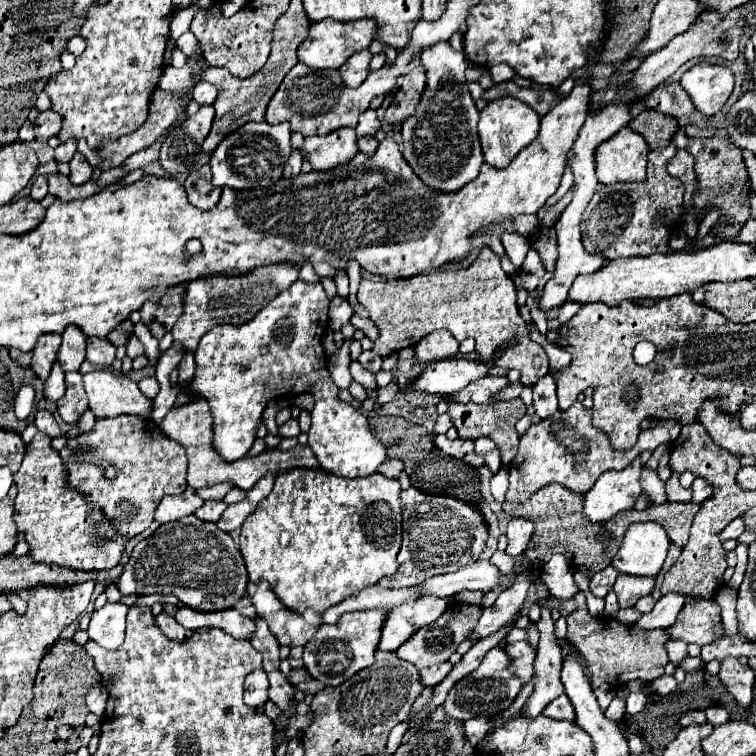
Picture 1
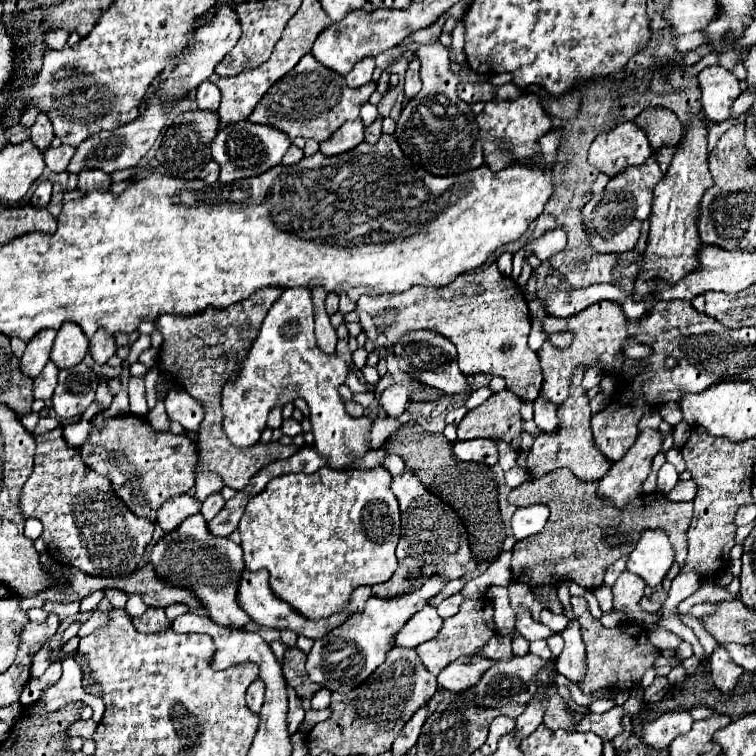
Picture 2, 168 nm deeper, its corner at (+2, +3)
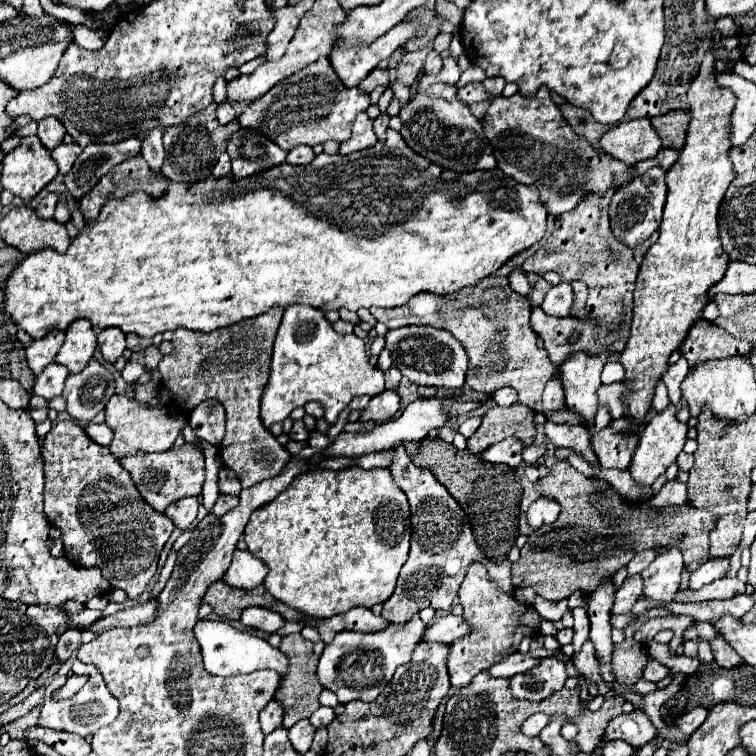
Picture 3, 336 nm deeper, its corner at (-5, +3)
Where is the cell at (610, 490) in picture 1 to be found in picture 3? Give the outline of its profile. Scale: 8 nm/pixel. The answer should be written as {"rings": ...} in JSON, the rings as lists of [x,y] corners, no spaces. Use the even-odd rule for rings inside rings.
{"rings":[[[670,404],[664,412],[658,412],[654,414],[654,418],[646,424],[644,432],[640,434],[640,442],[638,442],[638,448],[632,456],[632,462],[630,462],[630,468],[628,472],[632,474],[634,482],[636,484],[644,484],[644,486],[652,486],[654,480],[666,472],[666,468],[676,460],[676,456],[682,452],[684,448],[684,442],[686,442],[686,434],[688,434],[688,424],[680,422],[676,418],[676,412],[680,410],[680,406],[674,406]]]}

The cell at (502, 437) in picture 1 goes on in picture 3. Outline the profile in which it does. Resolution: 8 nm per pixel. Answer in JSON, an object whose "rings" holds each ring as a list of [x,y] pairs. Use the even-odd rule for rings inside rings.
{"rings":[[[512,404],[508,408],[494,406],[490,408],[480,428],[468,438],[466,448],[472,454],[480,454],[482,448],[488,448],[494,442],[500,442],[504,438],[522,438],[524,446],[530,446],[536,438],[536,426],[534,426],[534,412],[524,404]]]}

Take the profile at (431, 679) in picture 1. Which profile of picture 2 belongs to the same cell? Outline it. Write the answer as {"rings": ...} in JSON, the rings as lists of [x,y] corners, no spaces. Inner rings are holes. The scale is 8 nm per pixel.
{"rings":[[[481,654],[473,658],[459,658],[441,670],[441,674],[437,676],[437,682],[439,686],[451,692],[465,692],[471,688],[471,684],[481,680],[481,672],[485,672],[485,668],[491,668],[491,666],[493,666],[493,660]]]}

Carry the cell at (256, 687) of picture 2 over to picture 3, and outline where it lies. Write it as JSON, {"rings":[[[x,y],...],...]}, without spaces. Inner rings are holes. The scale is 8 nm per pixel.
{"rings":[[[270,700],[266,704],[266,708],[260,712],[260,726],[262,726],[262,732],[268,734],[272,732],[272,728],[280,726],[282,724],[282,716],[284,716],[284,708],[278,700]]]}

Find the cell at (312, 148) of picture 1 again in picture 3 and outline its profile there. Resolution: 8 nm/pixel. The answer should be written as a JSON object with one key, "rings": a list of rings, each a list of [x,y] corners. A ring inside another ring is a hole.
{"rings":[[[360,114],[354,120],[352,126],[352,136],[344,142],[340,142],[340,154],[350,154],[350,152],[358,152],[364,148],[370,148],[376,144],[376,136],[372,130],[372,120],[368,118],[368,114]]]}

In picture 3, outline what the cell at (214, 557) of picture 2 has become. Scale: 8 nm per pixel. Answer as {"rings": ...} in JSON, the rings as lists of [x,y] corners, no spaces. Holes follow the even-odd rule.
{"rings":[[[250,606],[244,608],[240,614],[240,624],[244,624],[246,628],[254,628],[254,630],[262,630],[262,632],[276,632],[282,624],[284,618],[268,608],[260,608],[260,606]]]}

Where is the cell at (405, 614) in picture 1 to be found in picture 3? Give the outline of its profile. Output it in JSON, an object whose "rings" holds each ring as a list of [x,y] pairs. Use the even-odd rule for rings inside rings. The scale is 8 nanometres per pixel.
{"rings":[[[448,614],[448,616],[436,618],[434,624],[430,624],[430,626],[424,628],[422,642],[442,642],[442,644],[450,644],[452,640],[464,636],[466,632],[468,632],[468,624],[464,624],[464,618],[462,616]]]}

